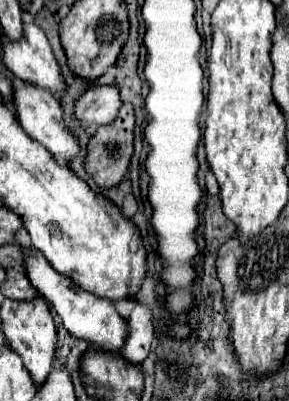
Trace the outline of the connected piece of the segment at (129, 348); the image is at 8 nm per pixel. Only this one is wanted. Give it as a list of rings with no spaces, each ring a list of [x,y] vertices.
[[[136,304],[128,318],[128,340],[122,348],[122,356],[128,362],[142,362],[154,340],[154,316],[152,308],[146,304]]]

